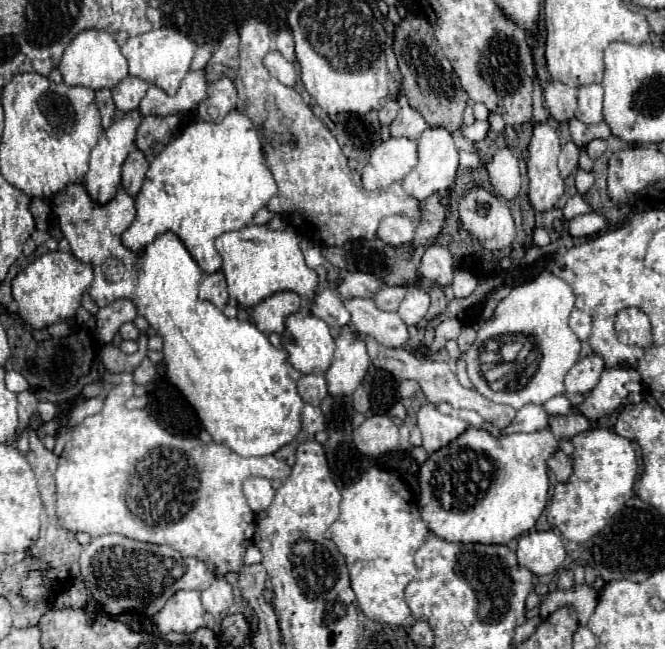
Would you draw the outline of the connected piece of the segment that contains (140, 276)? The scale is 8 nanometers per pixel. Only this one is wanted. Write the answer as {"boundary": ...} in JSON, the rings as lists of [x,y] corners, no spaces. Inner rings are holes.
{"boundary":[[[70,183],[70,187],[54,195],[52,209],[58,215],[60,229],[68,239],[74,257],[84,263],[92,263],[94,267],[90,297],[98,303],[98,307],[106,307],[106,303],[112,303],[114,299],[130,299],[138,307],[138,315],[142,315],[156,331],[156,335],[162,337],[166,375],[170,383],[174,383],[184,393],[186,401],[196,409],[201,423],[200,433],[193,437],[198,437],[202,443],[226,445],[242,457],[262,457],[276,453],[298,435],[300,413],[304,407],[304,401],[296,391],[300,371],[296,371],[286,361],[286,351],[276,349],[268,341],[268,337],[256,329],[256,325],[240,319],[228,319],[210,301],[198,299],[202,269],[188,253],[182,239],[178,239],[178,235],[166,231],[160,235],[160,239],[154,239],[144,251],[130,251],[122,243],[122,233],[134,221],[136,207],[134,197],[130,197],[122,187],[110,203],[100,205],[90,199],[82,183]]]}

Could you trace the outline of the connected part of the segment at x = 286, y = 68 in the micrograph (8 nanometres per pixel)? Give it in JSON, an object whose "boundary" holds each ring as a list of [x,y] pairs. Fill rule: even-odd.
{"boundary":[[[272,51],[264,57],[264,67],[270,71],[272,77],[276,77],[286,87],[294,87],[298,81],[298,73],[294,69],[294,63],[284,59],[278,51]]]}

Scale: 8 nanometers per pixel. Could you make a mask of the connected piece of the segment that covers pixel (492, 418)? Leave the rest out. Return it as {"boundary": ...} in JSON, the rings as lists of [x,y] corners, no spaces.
{"boundary":[[[364,337],[364,339],[368,343],[368,355],[370,355],[370,359],[372,359],[372,363],[376,367],[390,371],[396,379],[416,379],[430,403],[448,401],[454,409],[474,409],[480,417],[484,417],[488,423],[494,423],[498,429],[504,429],[504,427],[508,427],[512,423],[512,419],[514,419],[514,409],[512,407],[496,405],[490,399],[482,397],[478,391],[462,387],[458,383],[454,371],[448,367],[448,363],[430,361],[430,359],[418,359],[418,357],[414,357],[412,353],[408,353],[402,347],[382,347],[376,339],[370,339],[370,337]]]}

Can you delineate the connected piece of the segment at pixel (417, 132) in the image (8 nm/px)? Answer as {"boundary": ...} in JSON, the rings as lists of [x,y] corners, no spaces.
{"boundary":[[[404,103],[402,109],[400,109],[400,113],[398,113],[398,117],[392,121],[390,131],[392,131],[392,137],[418,139],[426,127],[428,125],[422,119],[420,111],[414,111],[414,107],[410,107],[408,103]]]}

